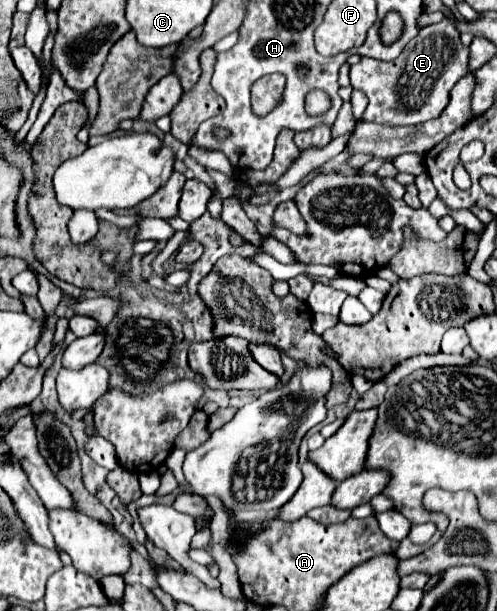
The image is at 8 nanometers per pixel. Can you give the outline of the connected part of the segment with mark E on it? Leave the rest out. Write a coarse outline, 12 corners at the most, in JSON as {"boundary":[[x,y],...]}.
{"boundary":[[455,23],[423,27],[395,61],[363,57],[363,121],[439,117],[471,73]]}

